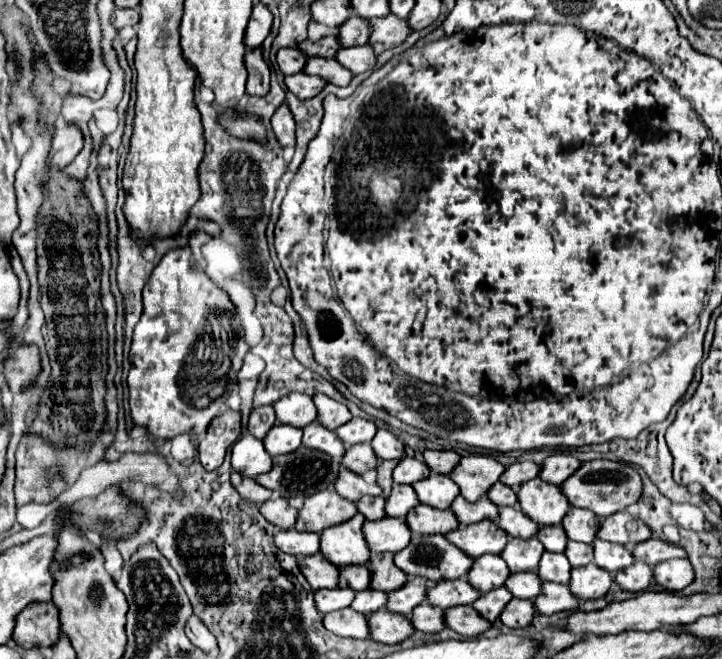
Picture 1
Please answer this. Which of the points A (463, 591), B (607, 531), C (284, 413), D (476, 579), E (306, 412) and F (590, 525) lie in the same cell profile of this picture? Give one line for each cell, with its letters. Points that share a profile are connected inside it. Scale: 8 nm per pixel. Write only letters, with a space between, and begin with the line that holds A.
A
B
C E
D
F

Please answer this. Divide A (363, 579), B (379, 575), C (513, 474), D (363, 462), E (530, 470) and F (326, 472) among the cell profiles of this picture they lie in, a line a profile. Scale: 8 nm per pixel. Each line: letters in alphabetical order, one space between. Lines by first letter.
A
B
C E
D
F

